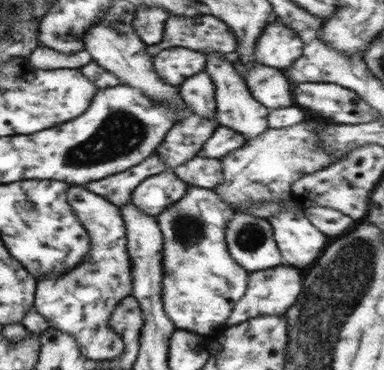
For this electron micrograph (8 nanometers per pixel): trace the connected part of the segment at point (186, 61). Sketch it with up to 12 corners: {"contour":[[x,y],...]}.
{"contour":[[187,47],[159,51],[155,70],[172,87],[205,69],[207,56]]}

